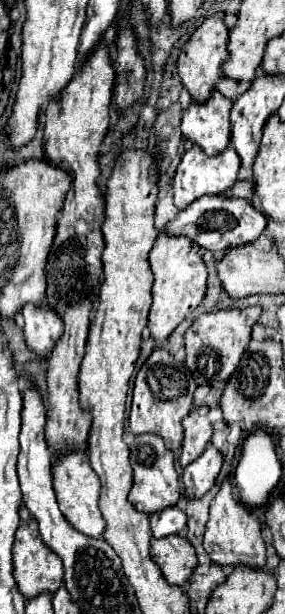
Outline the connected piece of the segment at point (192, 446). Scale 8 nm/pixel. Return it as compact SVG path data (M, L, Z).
M199 407L199 409L193 409L189 413L189 417L185 417L185 421L183 421L185 439L183 439L181 457L179 457L181 467L195 461L197 455L201 455L205 451L205 445L209 445L209 441L211 441L213 429L207 419L207 413L209 413L209 407Z

